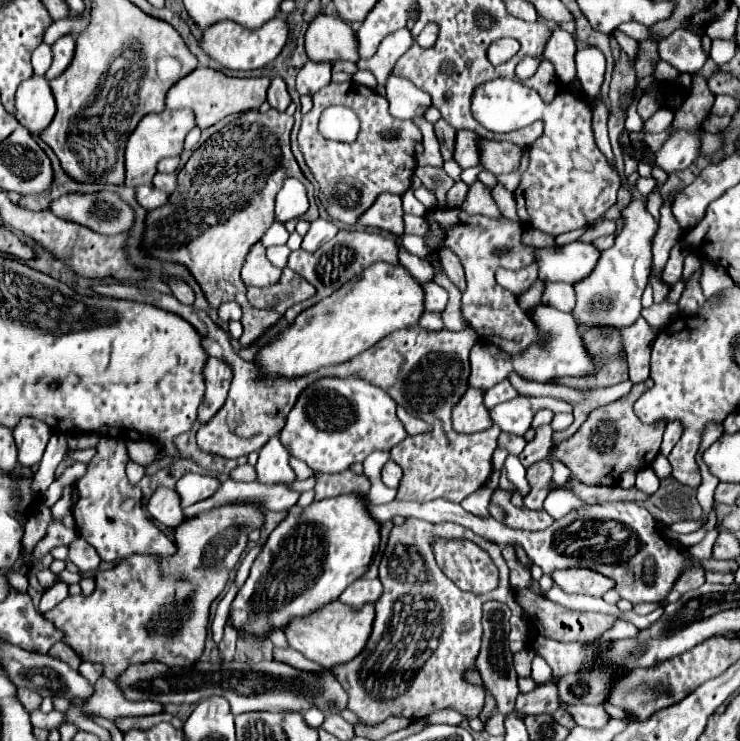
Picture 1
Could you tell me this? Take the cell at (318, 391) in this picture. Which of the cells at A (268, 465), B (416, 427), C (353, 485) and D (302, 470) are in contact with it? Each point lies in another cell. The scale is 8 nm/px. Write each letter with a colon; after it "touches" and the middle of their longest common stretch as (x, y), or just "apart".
A: touches (284, 446)
B: touches (400, 421)
C: touches (332, 473)
D: touches (305, 463)

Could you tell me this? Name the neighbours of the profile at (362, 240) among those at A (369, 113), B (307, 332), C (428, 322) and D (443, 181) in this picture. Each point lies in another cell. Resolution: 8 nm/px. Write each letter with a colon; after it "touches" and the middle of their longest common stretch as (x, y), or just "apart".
A: touches (346, 226)
B: touches (344, 284)
C: apart
D: apart

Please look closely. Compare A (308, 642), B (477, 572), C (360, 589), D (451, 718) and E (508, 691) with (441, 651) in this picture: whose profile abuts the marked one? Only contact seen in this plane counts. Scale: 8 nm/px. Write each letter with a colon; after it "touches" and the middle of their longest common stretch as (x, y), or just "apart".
A: touches (365, 645)
B: touches (451, 579)
C: touches (381, 591)
D: touches (451, 708)
E: touches (482, 624)

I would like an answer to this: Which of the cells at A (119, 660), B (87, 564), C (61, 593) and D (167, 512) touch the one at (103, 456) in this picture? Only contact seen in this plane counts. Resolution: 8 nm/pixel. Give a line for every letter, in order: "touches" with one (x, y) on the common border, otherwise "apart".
A: touches (151, 553)
B: touches (91, 546)
C: apart
D: touches (149, 517)

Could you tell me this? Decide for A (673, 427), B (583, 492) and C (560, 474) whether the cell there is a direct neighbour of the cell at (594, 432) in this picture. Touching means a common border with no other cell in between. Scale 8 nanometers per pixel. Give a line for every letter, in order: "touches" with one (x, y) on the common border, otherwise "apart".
A: touches (662, 437)
B: touches (592, 484)
C: touches (562, 463)

